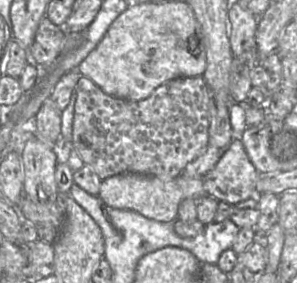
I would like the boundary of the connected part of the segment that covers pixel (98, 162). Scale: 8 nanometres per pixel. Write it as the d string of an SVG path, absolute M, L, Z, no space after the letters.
M81 76L76 85L71 147L77 151L85 166L101 180L121 173L136 173L173 179L209 146L210 89L203 76L184 77L168 81L141 101L127 101L103 92L92 80Z

